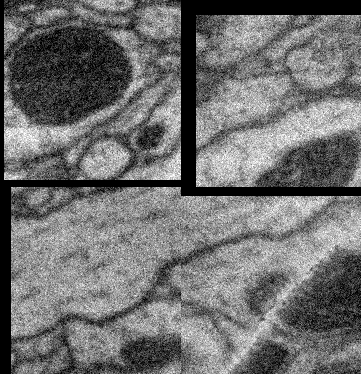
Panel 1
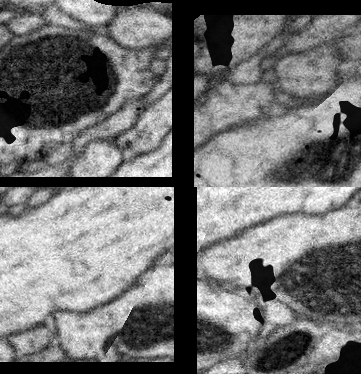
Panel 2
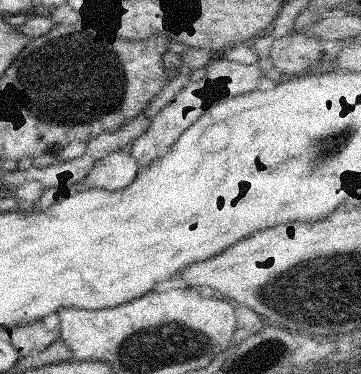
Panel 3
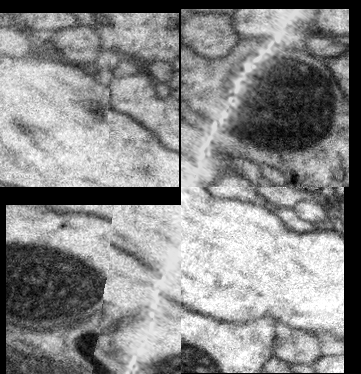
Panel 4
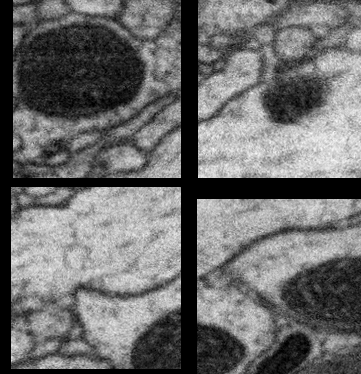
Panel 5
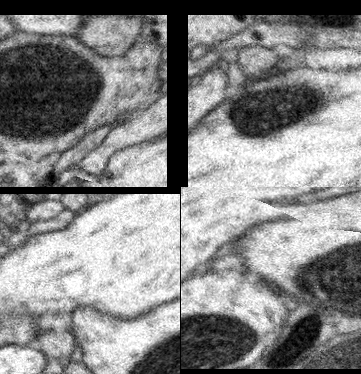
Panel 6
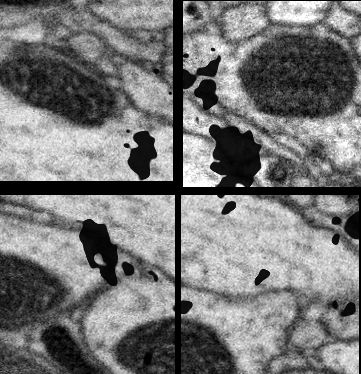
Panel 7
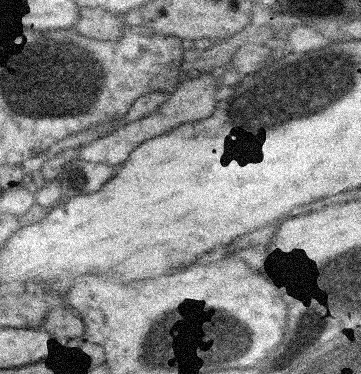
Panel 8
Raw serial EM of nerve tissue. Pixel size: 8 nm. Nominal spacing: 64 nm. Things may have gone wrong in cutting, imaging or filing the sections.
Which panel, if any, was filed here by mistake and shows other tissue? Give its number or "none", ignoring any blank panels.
none

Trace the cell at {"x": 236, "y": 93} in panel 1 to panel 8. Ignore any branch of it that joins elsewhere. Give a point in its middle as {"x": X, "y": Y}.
{"x": 194, "y": 100}

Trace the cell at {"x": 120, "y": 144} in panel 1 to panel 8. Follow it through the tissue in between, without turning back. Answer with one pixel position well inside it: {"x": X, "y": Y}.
{"x": 78, "y": 178}

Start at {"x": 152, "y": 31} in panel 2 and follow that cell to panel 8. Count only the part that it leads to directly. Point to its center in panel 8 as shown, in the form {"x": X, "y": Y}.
{"x": 98, "y": 24}

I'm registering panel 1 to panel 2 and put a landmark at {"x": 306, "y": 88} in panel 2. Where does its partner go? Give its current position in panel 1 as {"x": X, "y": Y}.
{"x": 309, "y": 81}

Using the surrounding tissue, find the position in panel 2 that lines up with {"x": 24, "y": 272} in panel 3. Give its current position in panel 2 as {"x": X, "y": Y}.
{"x": 17, "y": 275}

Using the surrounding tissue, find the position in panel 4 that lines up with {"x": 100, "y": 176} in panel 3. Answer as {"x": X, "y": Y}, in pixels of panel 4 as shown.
{"x": 241, "y": 189}

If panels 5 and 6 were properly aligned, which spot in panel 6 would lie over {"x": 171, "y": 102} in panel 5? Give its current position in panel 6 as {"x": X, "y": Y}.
{"x": 122, "y": 125}

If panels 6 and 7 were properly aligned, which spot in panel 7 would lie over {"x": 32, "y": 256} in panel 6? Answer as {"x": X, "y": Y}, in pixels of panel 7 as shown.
{"x": 343, "y": 251}

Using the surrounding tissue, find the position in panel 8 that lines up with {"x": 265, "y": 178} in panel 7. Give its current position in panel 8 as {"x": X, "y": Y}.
{"x": 87, "y": 181}

